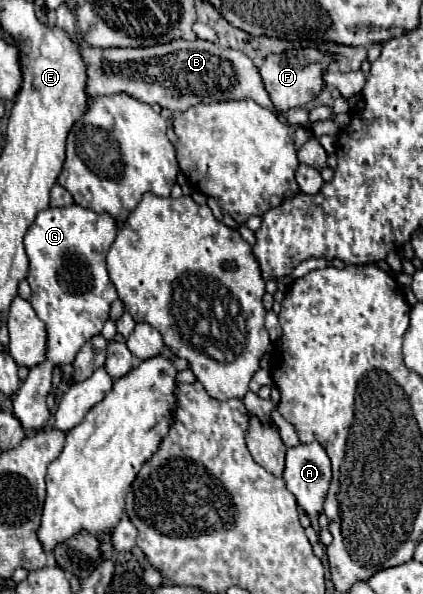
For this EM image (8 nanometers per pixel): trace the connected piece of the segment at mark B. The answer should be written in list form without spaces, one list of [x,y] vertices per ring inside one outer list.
[[[174,39],[154,47],[128,49],[96,49],[80,47],[88,63],[86,93],[94,99],[100,95],[128,93],[148,105],[158,103],[162,109],[186,111],[196,103],[252,99],[262,107],[272,109],[272,101],[262,85],[258,69],[242,51],[220,49],[210,41]]]

